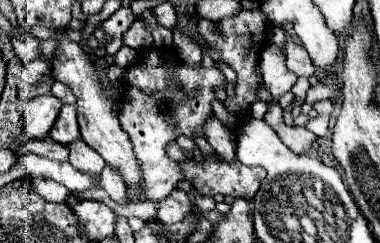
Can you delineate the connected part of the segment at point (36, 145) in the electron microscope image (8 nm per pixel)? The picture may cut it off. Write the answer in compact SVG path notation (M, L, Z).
M50 136L42 138L42 140L26 140L20 148L18 148L18 154L26 154L26 152L34 152L38 156L44 156L44 158L50 158L50 160L68 160L68 148L54 142Z

